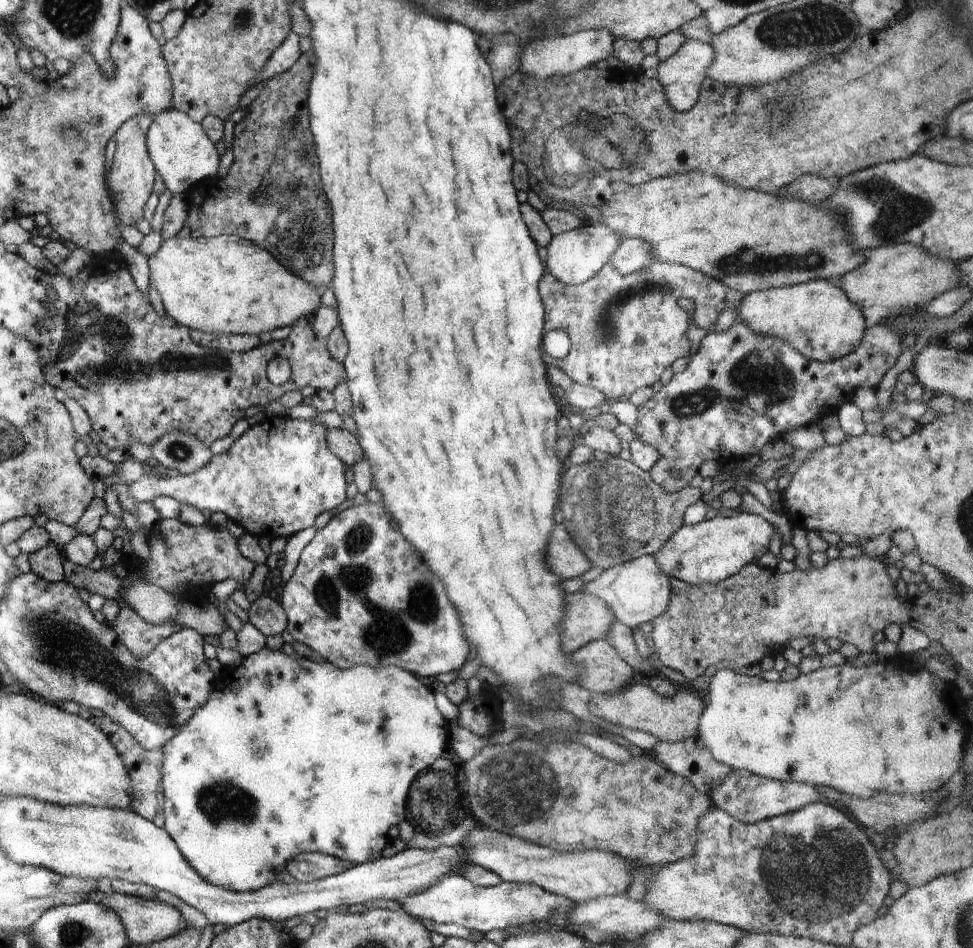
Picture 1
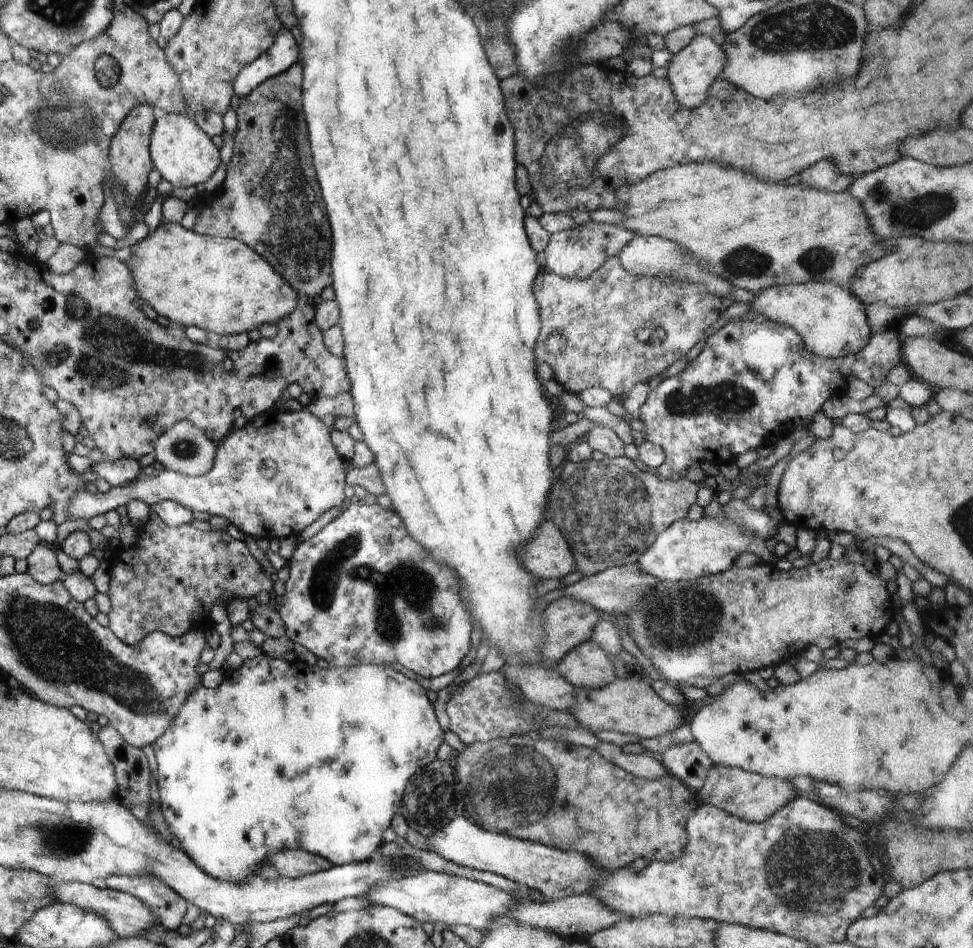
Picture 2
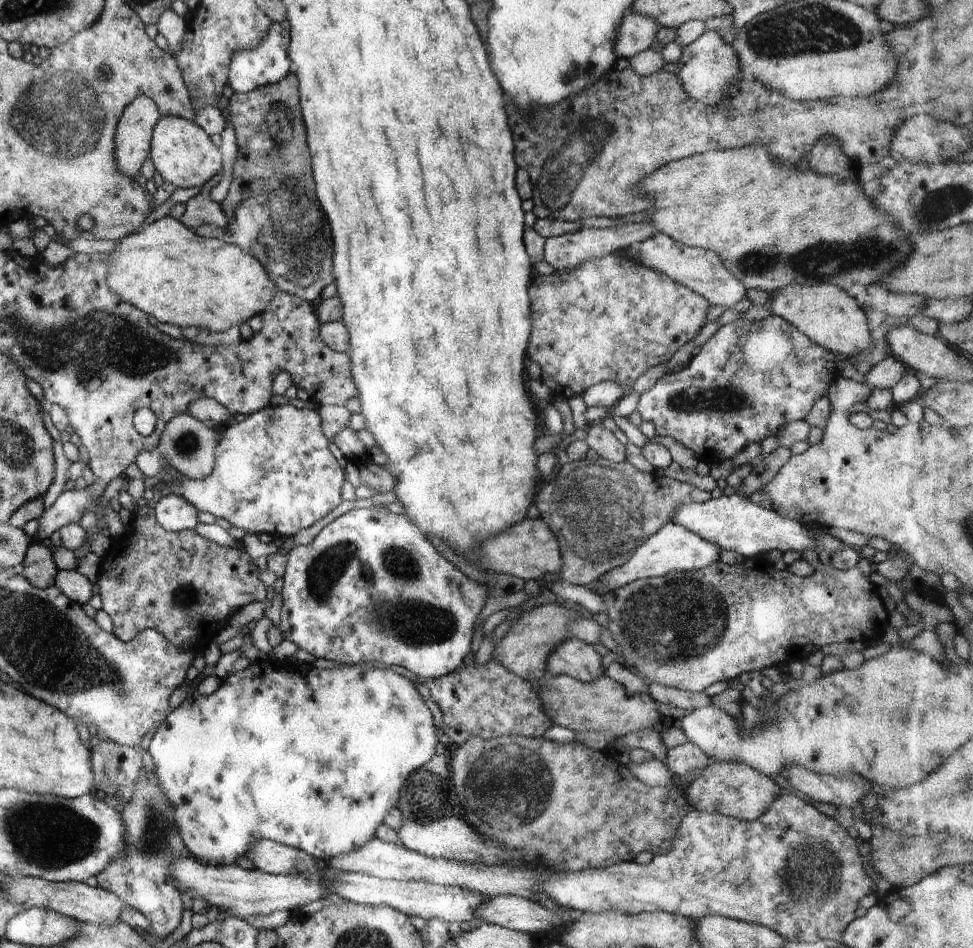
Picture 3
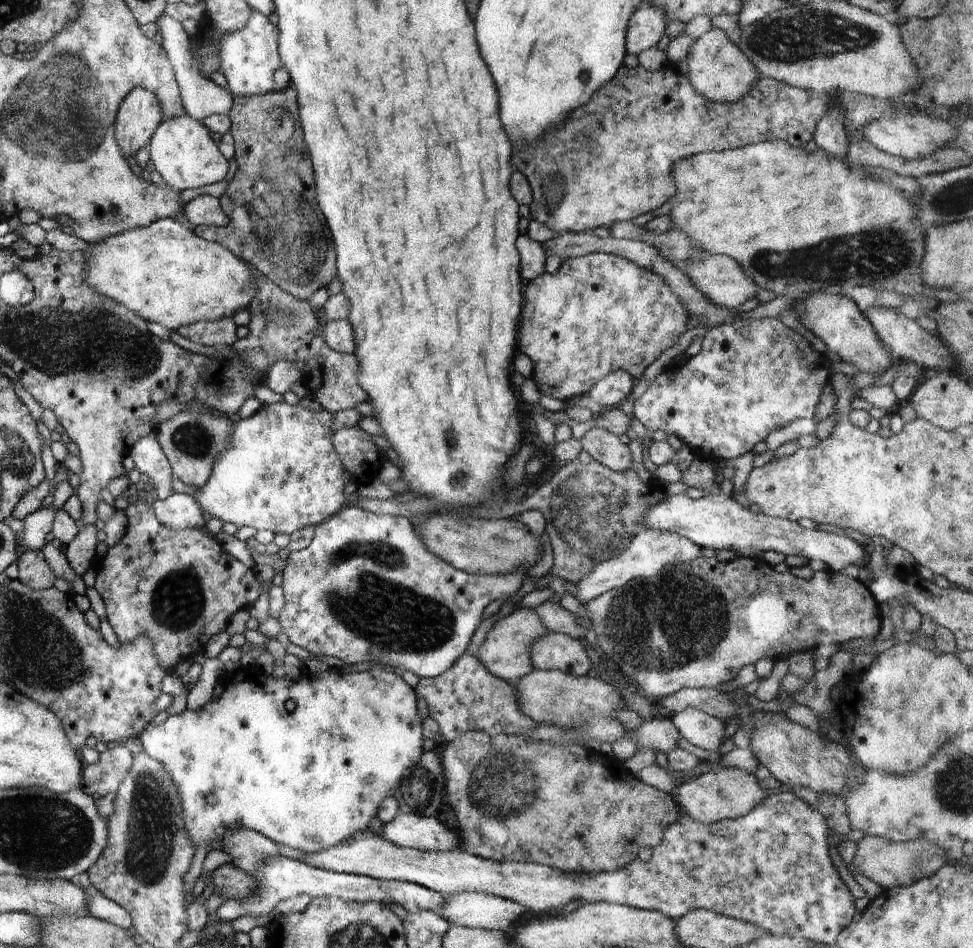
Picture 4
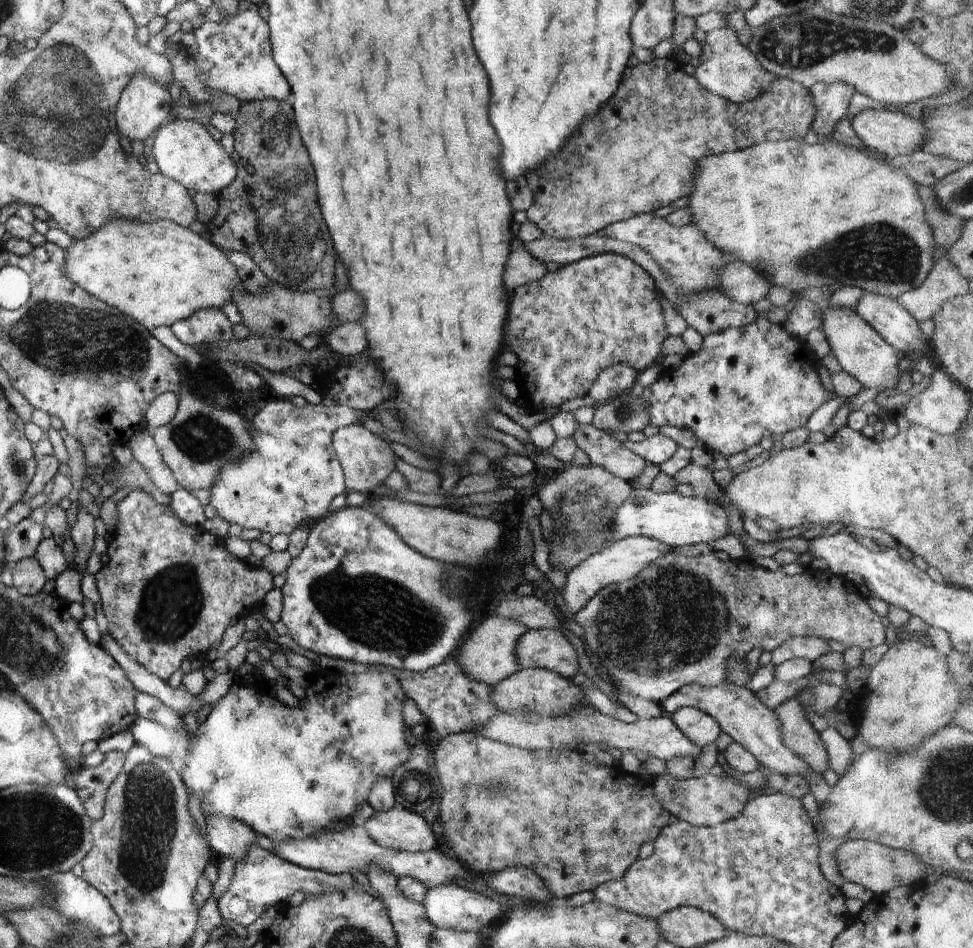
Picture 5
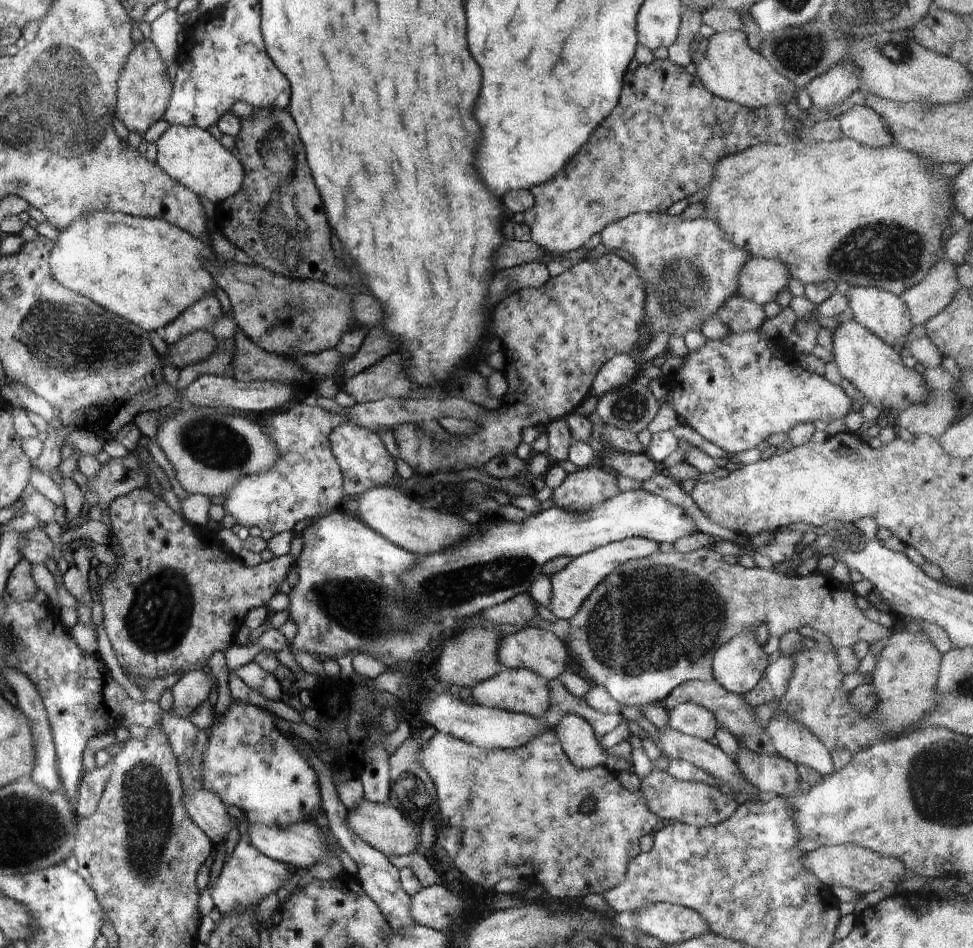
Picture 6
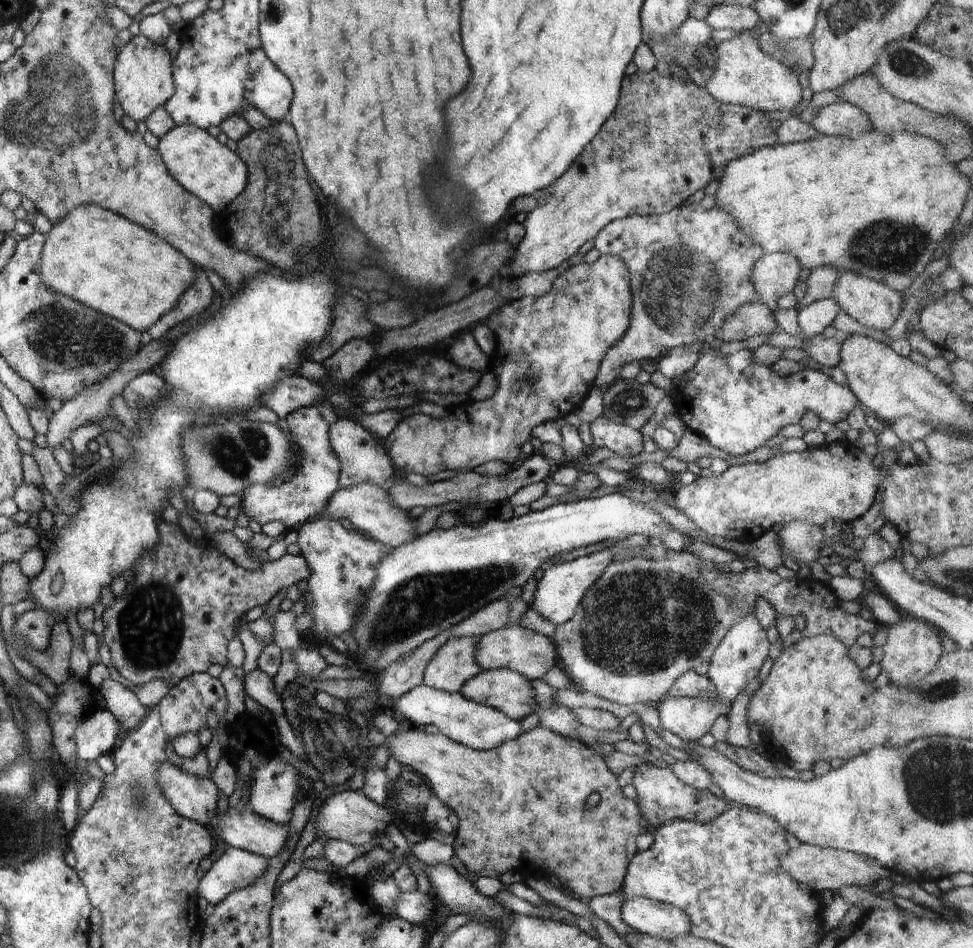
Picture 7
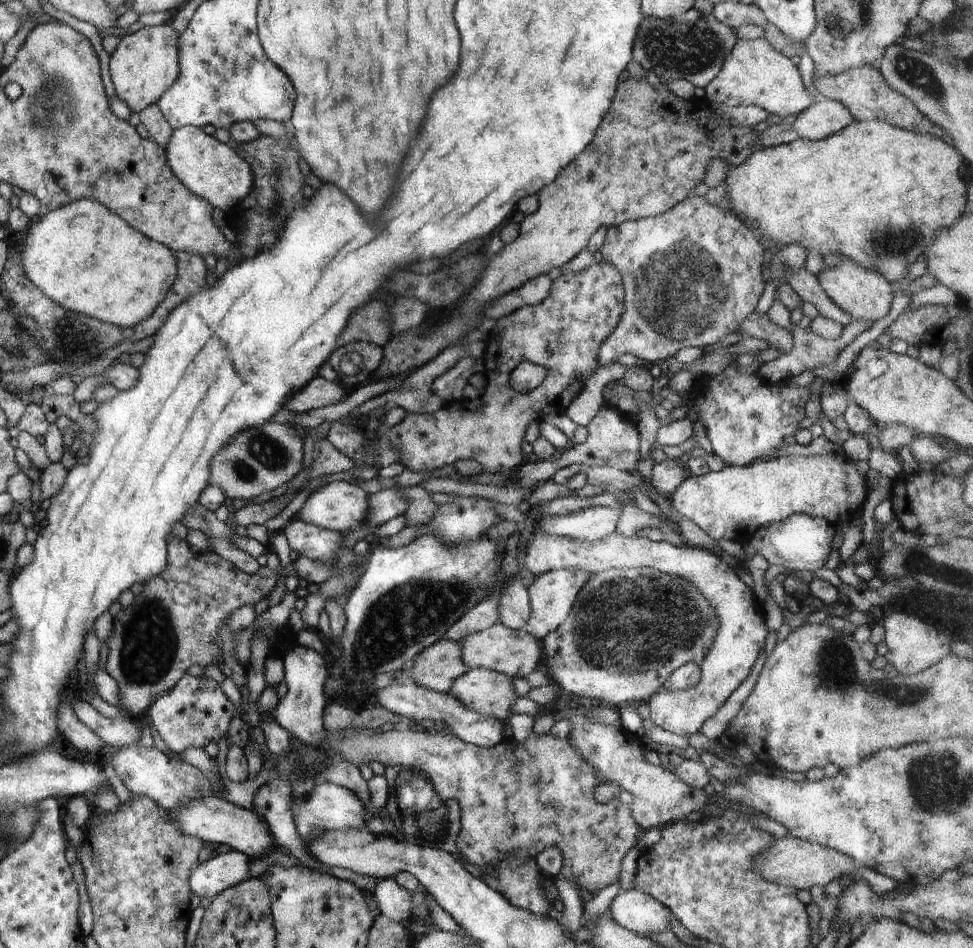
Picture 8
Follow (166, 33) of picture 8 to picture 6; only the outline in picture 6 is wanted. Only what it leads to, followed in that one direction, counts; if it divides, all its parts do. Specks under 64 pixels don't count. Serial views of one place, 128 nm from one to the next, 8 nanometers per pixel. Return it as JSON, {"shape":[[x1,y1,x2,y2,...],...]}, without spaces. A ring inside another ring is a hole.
{"shape":[[150,39,136,43,136,48,128,56,124,76,120,76,120,120,130,132,143,135,165,115,173,89,166,70,167,65]]}

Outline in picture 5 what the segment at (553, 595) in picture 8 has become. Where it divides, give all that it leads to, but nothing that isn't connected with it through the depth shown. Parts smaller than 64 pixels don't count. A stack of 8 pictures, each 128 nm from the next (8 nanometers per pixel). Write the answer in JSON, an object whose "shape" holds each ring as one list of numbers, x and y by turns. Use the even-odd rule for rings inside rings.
{"shape":[[630,536,611,542,610,548,604,548,600,554,588,556,582,564,578,564,572,572,566,573,566,584,562,590,562,598,568,610,576,614,585,604,588,604,596,592,607,584,620,584,631,578,636,578,648,564,654,560,674,553,674,548,654,538,642,536]]}

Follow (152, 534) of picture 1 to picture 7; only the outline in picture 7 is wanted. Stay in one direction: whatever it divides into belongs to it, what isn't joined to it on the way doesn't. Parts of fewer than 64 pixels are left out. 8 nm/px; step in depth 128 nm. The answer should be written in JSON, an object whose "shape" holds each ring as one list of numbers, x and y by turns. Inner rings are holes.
{"shape":[[162,517,158,518,156,526,158,527,158,542,156,542,156,546,140,556,138,564,133,567,136,570,136,572,134,572,133,581,126,584,126,592,124,592,122,596,114,596,114,602,105,608,102,616,102,622,104,622,104,642,106,642,108,650,110,650,112,666,116,668,118,674,120,674,124,680,128,680,128,682,134,684,134,686,142,686,142,684,148,684,148,682,152,682,152,680,158,678,158,680,164,680,166,684,170,684,170,687,174,687,180,680,191,674,206,673,212,664,227,666,227,646,230,640,232,640,232,636,234,636,235,627,240,617,251,608,254,608,254,606,265,607,270,599,274,598,278,591,283,588,294,590,296,582,300,582,300,580,308,581,308,578,310,578,310,566,306,564,306,560,304,560,302,555,286,553,278,560,263,562,258,570,250,572,250,570,244,570,242,566,238,566,238,564,234,564,229,558,226,558,220,550,212,545,213,543,207,537,192,542,178,523,174,524,168,522]]}

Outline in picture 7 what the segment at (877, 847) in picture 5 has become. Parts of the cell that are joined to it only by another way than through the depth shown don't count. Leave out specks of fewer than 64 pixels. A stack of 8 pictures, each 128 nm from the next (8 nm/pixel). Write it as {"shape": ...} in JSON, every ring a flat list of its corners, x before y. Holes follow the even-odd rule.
{"shape":[[802,843,802,846,798,846,794,850,788,849,788,852,780,858,780,866,792,880,806,884,818,892,821,890,838,891,842,886,849,884,867,886,875,880,891,876,891,871,880,866,880,862,874,858,868,858,868,856,852,851,819,847,806,843]]}

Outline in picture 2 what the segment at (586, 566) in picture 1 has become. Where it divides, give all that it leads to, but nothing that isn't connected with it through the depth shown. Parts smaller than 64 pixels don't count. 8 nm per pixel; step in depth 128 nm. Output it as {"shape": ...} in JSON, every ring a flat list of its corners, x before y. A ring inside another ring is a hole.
{"shape":[[552,522,538,526,534,540,516,552,522,566,538,578,560,580,576,571,576,560,559,528]]}

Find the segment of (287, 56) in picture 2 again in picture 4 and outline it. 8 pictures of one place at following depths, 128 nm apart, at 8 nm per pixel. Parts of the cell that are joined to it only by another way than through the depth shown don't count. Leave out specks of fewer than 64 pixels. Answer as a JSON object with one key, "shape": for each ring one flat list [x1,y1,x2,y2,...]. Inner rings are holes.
{"shape":[[252,9,250,20,244,28,220,36,220,40,218,40,219,72,226,77,228,88,233,96,261,95,282,90,288,86,290,76,282,66,278,38,280,38,278,26,254,9]]}

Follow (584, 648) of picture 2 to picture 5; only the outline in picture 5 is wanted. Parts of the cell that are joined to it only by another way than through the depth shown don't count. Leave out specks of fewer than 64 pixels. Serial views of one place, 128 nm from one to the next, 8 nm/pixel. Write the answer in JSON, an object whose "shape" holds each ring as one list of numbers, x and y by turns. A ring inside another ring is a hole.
{"shape":[[528,629,516,645,518,664,545,668,564,678,578,674,578,654,568,638,557,629]]}

